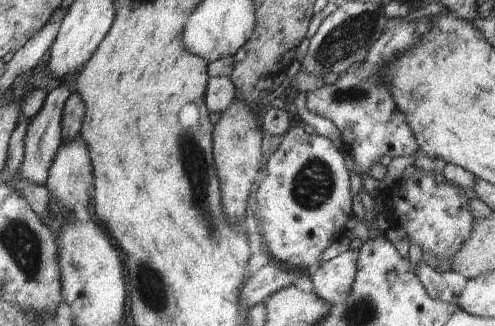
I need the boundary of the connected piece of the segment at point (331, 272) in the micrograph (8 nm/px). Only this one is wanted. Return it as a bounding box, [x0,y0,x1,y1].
[310,250,357,303]

